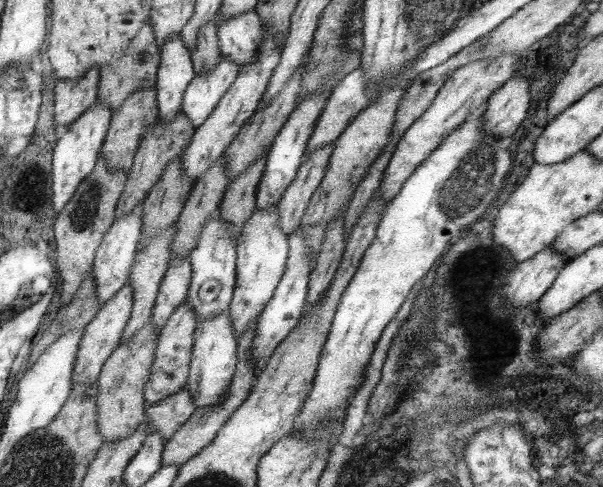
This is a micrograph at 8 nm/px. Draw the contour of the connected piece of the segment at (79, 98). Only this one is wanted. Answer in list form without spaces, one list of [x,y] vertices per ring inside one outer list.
[[[91,67],[79,82],[68,78],[57,81],[54,88],[55,126],[71,127],[96,104],[99,97],[100,71],[99,67]]]

